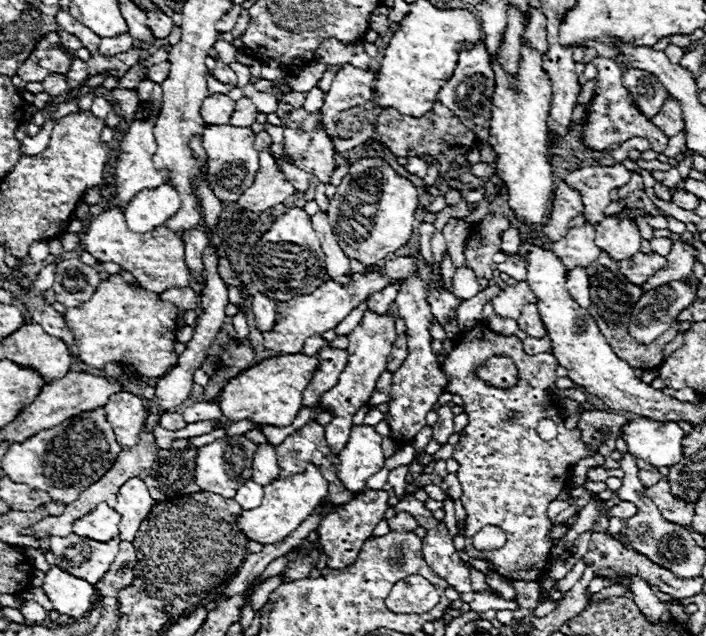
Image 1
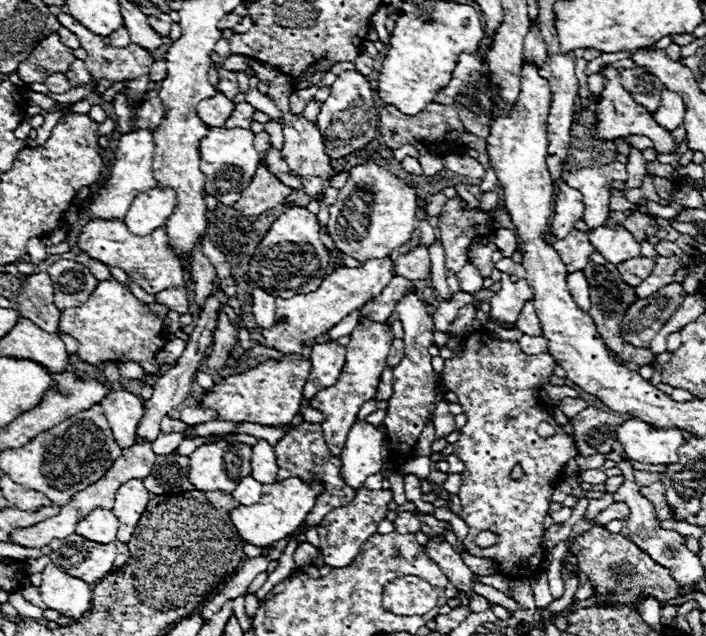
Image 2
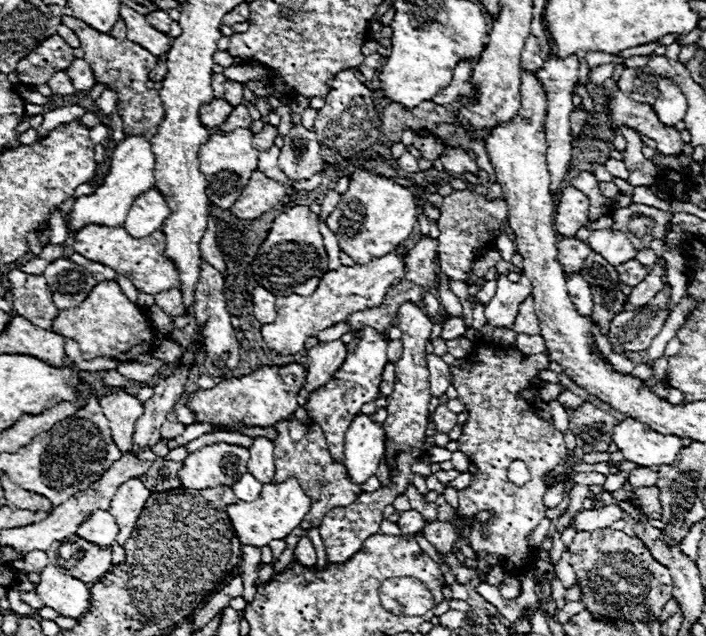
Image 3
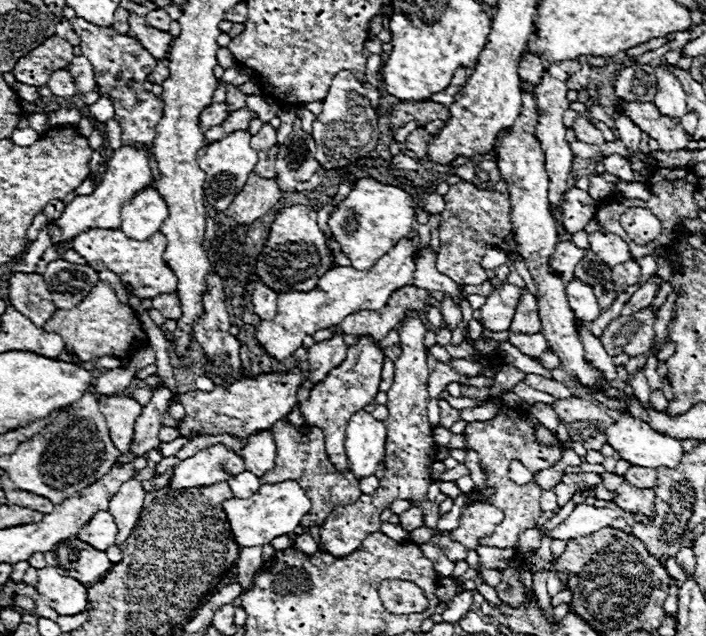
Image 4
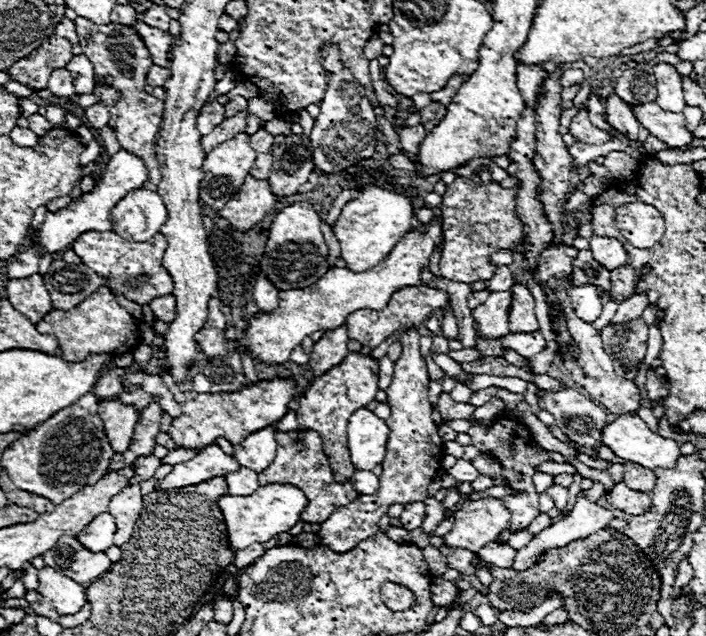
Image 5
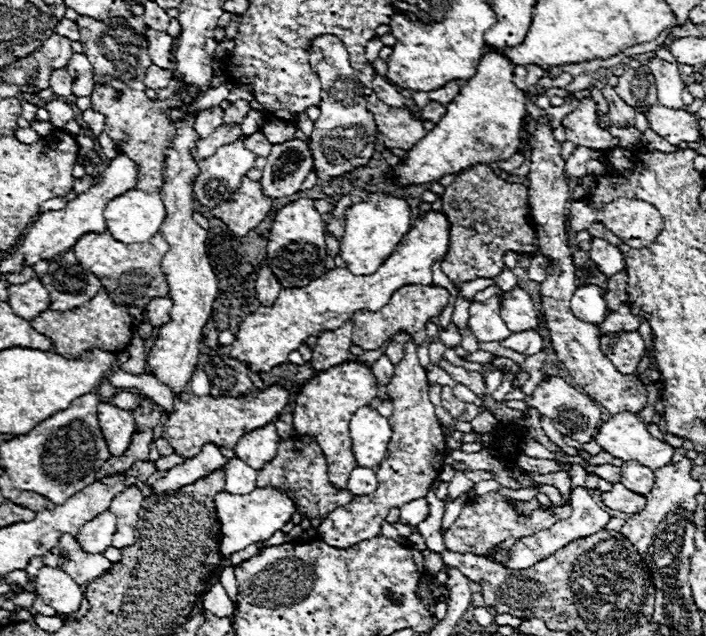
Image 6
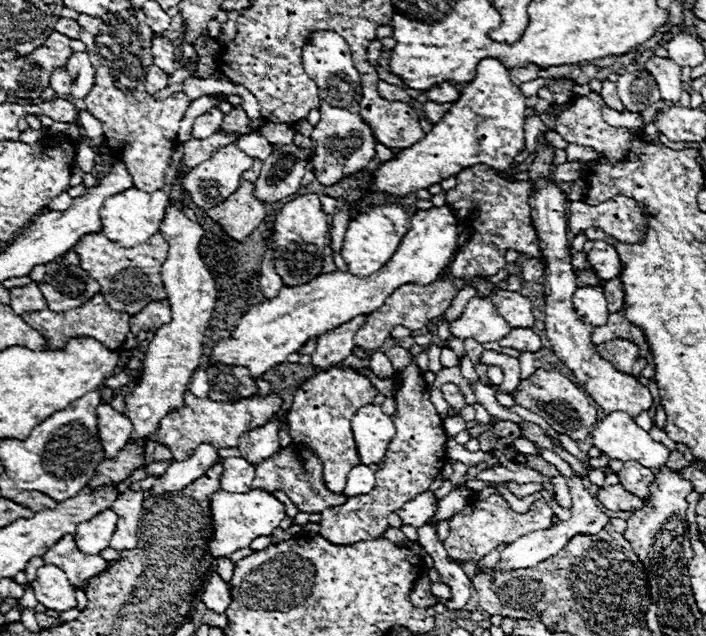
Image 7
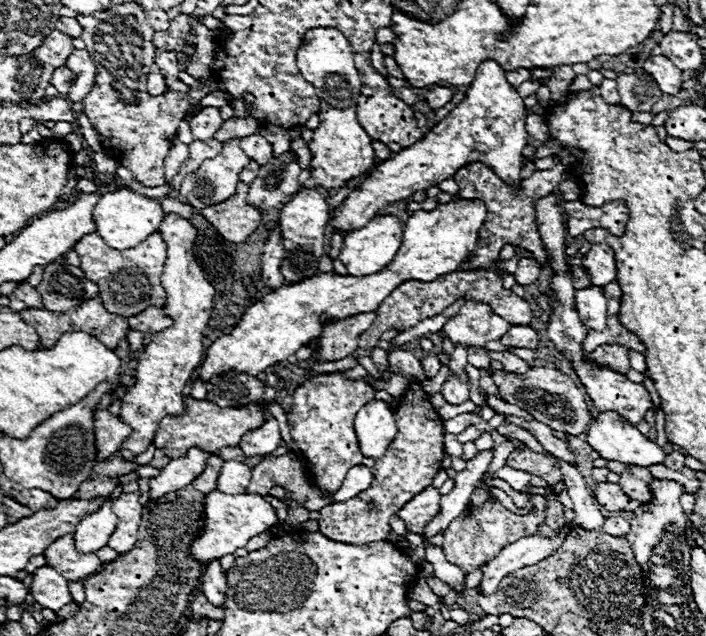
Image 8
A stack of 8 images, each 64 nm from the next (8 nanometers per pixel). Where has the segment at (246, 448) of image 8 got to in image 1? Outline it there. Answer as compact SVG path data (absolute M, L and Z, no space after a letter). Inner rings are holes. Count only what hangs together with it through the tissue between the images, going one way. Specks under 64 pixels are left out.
M258 444L258 450L254 452L254 458L252 458L252 480L266 486L278 478L278 472L280 468L276 462L274 446Z

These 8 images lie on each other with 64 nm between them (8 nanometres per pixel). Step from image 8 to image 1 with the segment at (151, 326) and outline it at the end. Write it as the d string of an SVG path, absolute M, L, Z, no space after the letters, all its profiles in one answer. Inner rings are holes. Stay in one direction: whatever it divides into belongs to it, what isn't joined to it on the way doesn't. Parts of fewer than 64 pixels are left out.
M168 288L160 294L160 300L174 304L178 310L194 310L198 306L198 292L188 288Z

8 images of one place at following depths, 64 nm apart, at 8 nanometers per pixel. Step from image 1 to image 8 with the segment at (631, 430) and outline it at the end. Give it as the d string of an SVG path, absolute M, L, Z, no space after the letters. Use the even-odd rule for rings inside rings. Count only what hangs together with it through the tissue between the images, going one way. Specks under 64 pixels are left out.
M600 412L596 420L588 426L586 432L586 442L600 454L604 460L616 460L622 464L632 464L632 466L652 466L652 464L662 464L666 454L660 446L656 446L652 440L644 438L638 428L630 426L620 414L616 412Z

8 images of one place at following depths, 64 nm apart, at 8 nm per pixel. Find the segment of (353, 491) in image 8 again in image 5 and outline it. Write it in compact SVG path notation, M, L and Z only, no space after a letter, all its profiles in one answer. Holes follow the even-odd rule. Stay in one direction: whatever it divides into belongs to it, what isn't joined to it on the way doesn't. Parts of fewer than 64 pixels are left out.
M360 470L352 474L350 484L354 486L354 490L358 490L358 494L374 494L378 490L378 476L376 474L362 474Z

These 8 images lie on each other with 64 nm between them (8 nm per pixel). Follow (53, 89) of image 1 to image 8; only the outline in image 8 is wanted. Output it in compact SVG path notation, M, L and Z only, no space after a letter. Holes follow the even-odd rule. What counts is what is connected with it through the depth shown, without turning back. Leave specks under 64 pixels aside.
M58 68L58 70L54 72L54 76L52 76L52 86L54 86L60 94L66 94L68 88L70 88L70 84L72 84L72 80L74 80L72 70L68 70L68 68Z

